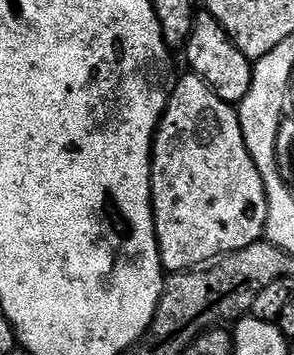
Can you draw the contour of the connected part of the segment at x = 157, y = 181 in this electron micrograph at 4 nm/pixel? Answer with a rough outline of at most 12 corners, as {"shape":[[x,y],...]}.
{"shape":[[180,77],[151,148],[163,269],[260,241],[239,111]]}

